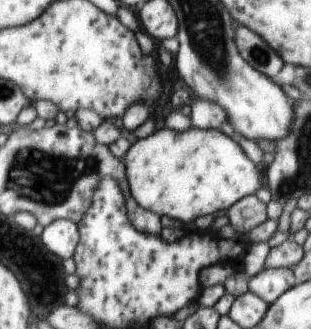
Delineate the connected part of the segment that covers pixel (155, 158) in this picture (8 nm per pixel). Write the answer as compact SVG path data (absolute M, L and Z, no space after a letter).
M169 128L158 129L150 136L137 140L122 158L125 165L125 175L128 177L133 199L157 216L167 216L179 223L188 223L200 215L224 211L241 202L242 197L250 196L260 189L260 171L246 157L236 141L226 136L220 129L204 130L201 128L188 129L178 132Z

